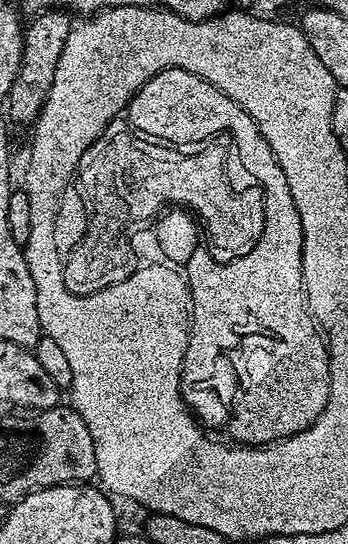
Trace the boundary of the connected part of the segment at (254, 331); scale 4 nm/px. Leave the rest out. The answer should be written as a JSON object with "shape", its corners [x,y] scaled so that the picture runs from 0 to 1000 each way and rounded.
{"shape":[[[471,125],[457,136],[445,136],[445,143],[425,147],[397,165],[394,173],[374,180],[365,219],[385,243],[440,257],[454,254],[454,250],[477,250],[491,257],[566,256],[566,252],[583,250],[586,243],[609,241],[609,235],[655,233],[664,265],[675,274],[675,294],[681,279],[684,298],[718,316],[713,322],[747,340],[747,346],[761,355],[761,414],[756,415],[753,434],[733,445],[730,456],[716,465],[698,467],[649,485],[632,485],[626,478],[612,476],[598,454],[578,452],[566,458],[566,463],[552,467],[543,482],[529,487],[526,506],[543,517],[552,581],[543,599],[537,651],[526,658],[526,673],[520,675],[520,730],[529,732],[532,744],[592,789],[609,790],[615,796],[649,794],[661,801],[655,807],[681,820],[784,820],[810,809],[822,809],[830,801],[845,801],[871,790],[882,790],[911,774],[917,761],[928,761],[928,754],[945,737],[945,642],[888,572],[876,548],[876,520],[871,518],[871,408],[859,401],[859,386],[848,379],[848,364],[836,364],[836,342],[825,342],[825,320],[813,320],[813,305],[802,305],[796,285],[784,281],[779,268],[767,268],[767,254],[756,254],[744,232],[733,232],[733,224],[721,217],[721,210],[710,210],[710,202],[698,202],[664,180],[652,180],[652,173],[641,173],[626,162],[606,158],[606,151],[595,151],[583,143],[572,143],[523,125]]]}

